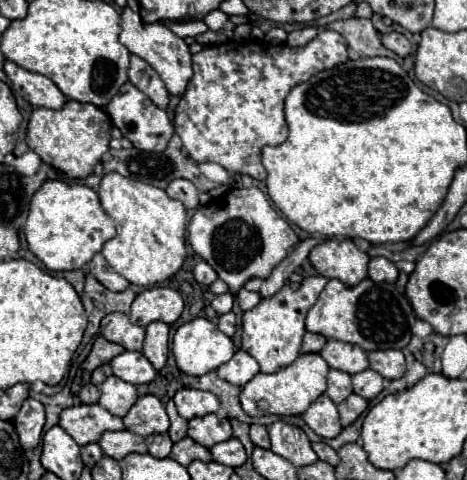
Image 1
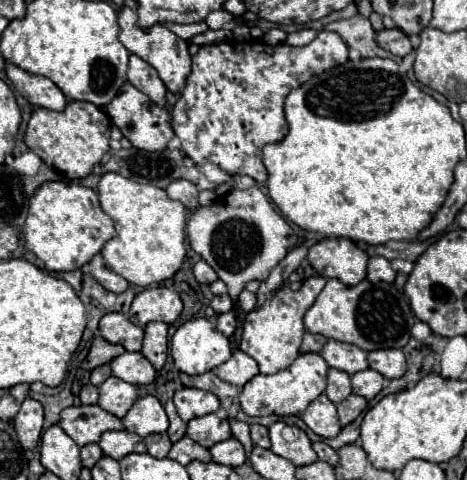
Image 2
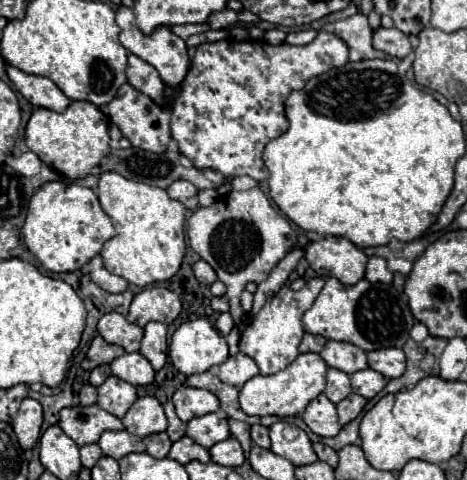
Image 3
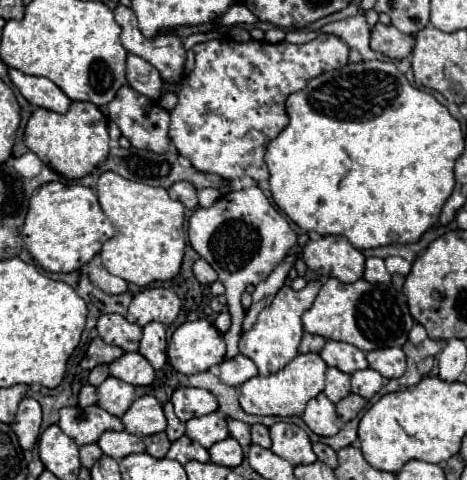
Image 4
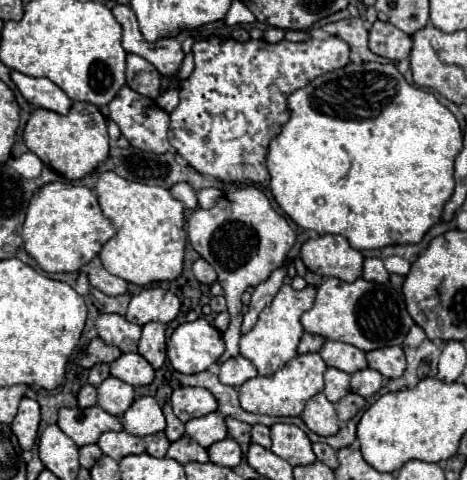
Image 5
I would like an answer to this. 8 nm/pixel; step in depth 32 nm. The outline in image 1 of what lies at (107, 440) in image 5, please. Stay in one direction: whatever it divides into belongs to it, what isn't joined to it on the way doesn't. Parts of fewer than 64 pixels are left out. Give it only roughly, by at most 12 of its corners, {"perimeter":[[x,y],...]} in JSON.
{"perimeter":[[130,430],[104,432],[100,442],[106,456],[148,450],[146,440]]}

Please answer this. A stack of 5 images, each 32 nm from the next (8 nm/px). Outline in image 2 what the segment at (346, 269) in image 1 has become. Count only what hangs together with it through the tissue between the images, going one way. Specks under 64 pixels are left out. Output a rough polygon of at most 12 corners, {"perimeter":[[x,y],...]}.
{"perimeter":[[324,238],[308,252],[326,278],[356,286],[368,254],[348,238]]}

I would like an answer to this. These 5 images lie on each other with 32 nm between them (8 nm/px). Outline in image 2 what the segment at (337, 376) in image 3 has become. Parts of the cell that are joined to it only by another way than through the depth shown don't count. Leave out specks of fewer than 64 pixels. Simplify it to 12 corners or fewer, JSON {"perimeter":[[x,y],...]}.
{"perimeter":[[328,370],[328,396],[340,404],[352,394],[350,374]]}

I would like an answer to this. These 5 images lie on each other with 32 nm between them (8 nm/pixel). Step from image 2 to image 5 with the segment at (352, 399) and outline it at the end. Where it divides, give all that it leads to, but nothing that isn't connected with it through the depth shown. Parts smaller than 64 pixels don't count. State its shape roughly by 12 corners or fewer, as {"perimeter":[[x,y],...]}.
{"perimeter":[[350,392],[336,402],[338,418],[348,422],[366,406],[362,396]]}

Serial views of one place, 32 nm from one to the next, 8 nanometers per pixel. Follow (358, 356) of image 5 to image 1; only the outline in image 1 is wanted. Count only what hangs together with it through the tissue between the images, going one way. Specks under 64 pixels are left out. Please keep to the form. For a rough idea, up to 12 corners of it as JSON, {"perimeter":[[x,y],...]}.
{"perimeter":[[328,340],[320,356],[346,374],[368,370],[368,352]]}

